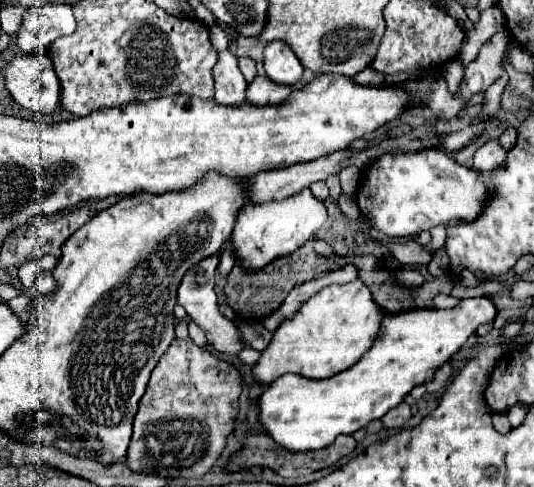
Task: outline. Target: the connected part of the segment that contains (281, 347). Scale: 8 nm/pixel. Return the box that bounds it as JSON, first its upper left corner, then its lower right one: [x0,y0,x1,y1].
[254,279,386,383]

